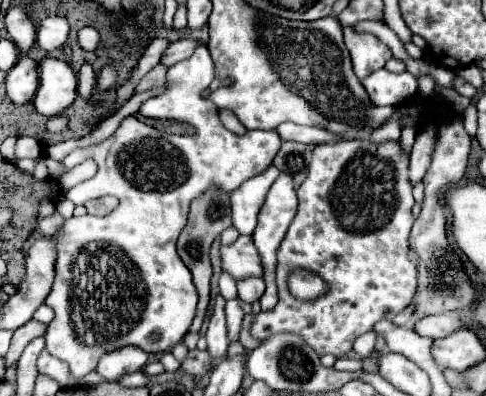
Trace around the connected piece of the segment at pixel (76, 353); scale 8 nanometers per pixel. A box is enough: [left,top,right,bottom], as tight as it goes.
[45,45,281,379]

